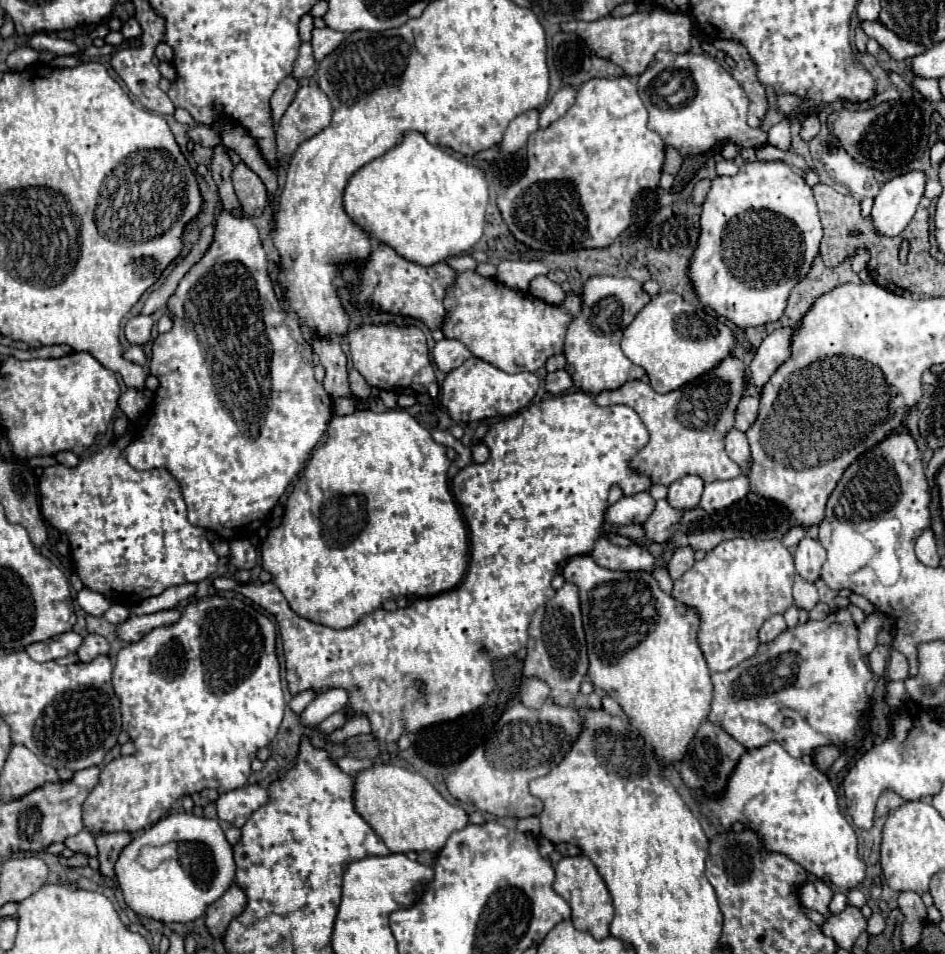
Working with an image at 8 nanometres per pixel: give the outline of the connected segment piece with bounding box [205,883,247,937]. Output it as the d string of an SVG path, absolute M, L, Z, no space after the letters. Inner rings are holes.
M233 883L221 899L217 899L209 909L205 911L205 927L213 937L223 937L233 917L237 917L247 903L245 893Z

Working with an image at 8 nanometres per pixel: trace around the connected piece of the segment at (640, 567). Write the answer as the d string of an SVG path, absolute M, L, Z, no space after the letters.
M605 537L595 543L591 557L597 565L613 571L653 571L655 565L655 557L647 549L637 545L617 547Z

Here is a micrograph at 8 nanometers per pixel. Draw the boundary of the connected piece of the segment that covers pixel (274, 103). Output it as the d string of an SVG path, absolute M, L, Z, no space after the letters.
M285 77L285 79L281 81L281 85L275 89L275 93L273 93L273 97L271 97L271 115L273 115L273 123L277 123L277 121L283 117L285 109L289 107L289 103L291 103L293 97L295 97L297 87L299 87L297 79Z

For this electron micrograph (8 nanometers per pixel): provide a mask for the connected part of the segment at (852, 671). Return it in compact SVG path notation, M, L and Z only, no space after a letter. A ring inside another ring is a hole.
M837 609L837 613L829 613L823 621L807 621L807 623L799 623L795 629L787 629L783 631L775 641L769 641L769 643L763 643L759 645L759 651L743 661L741 665L725 671L725 673L711 673L711 681L713 681L713 703L711 703L711 713L709 713L709 721L713 721L715 725L721 725L727 733L731 733L737 741L741 741L741 745L745 745L745 749L751 749L751 747L761 747L769 741L779 741L785 751L791 755L791 757L803 757L807 753L813 751L813 747L823 747L823 745L835 745L835 747L849 747L851 749L857 749L859 747L859 737L857 737L857 731L859 729L867 729L867 721L869 721L869 697L865 693L865 683L869 679L873 679L873 673L869 671L867 667L867 661L865 657L861 655L859 651L859 645L857 645L857 637L859 637L859 631L857 631L857 625L853 623L853 617L847 609ZM785 717L791 717L793 719L793 725L791 727L785 727L783 725L783 719Z

